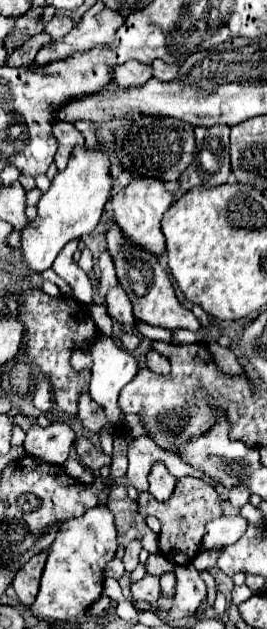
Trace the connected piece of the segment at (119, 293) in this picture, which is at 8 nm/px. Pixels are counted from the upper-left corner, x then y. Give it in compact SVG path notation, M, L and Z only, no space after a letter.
M120 285L108 291L108 295L106 295L106 307L108 307L108 315L118 325L124 325L128 329L134 327L136 317L132 313L132 303L128 301L128 295L124 293L124 289Z

